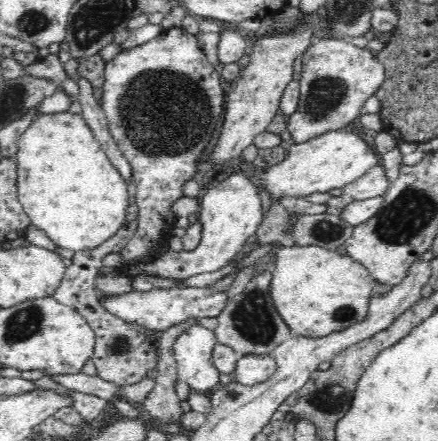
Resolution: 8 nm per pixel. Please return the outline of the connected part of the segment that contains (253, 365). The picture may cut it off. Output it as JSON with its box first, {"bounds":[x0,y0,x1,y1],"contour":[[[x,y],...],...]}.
{"bounds":[232,354,276,386],"contour":[[[271,354],[241,355],[232,376],[235,382],[250,386],[268,380],[276,365],[275,358]]]}

